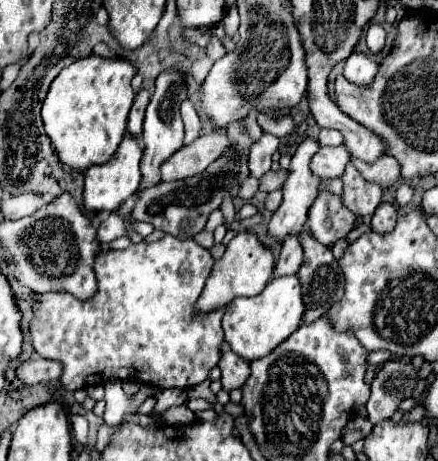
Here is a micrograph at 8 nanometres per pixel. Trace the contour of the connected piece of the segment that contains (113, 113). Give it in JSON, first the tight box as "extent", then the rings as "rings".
{"extent":[42,54,136,170],"rings":[[[90,54],[74,60],[50,84],[42,104],[42,120],[48,138],[52,140],[62,164],[74,170],[86,170],[92,164],[106,164],[116,152],[124,130],[128,112],[136,92],[130,86],[134,66],[124,58],[102,58]]]}

